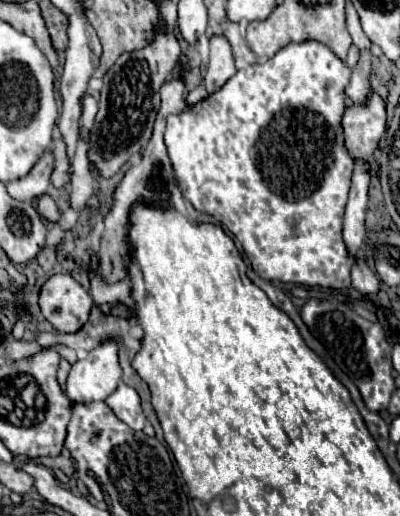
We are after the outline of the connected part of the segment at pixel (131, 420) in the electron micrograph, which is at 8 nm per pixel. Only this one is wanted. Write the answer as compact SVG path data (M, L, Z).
M120 383L118 389L106 399L106 405L132 431L142 431L142 427L146 423L146 417L144 417L142 407L140 407L140 397L138 397L138 393L132 387Z

